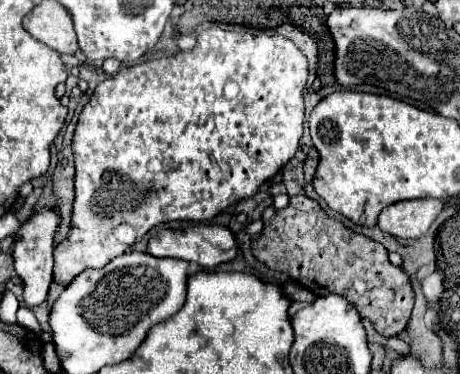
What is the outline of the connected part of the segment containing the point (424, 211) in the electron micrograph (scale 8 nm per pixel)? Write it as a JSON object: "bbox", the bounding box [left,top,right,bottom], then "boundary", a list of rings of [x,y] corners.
{"bbox":[378,199,442,239],"boundary":[[[440,199],[398,201],[380,213],[378,227],[400,239],[418,239],[430,229],[442,207]]]}

